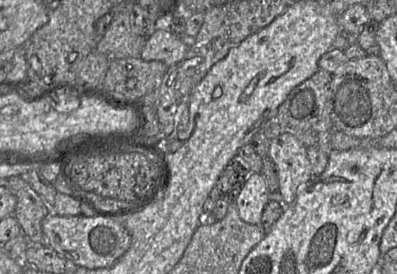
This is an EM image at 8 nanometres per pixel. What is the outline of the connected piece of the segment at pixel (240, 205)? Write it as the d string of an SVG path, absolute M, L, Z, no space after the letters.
M250 173L235 200L240 218L249 224L261 223L262 213L269 201L269 190L261 173Z

